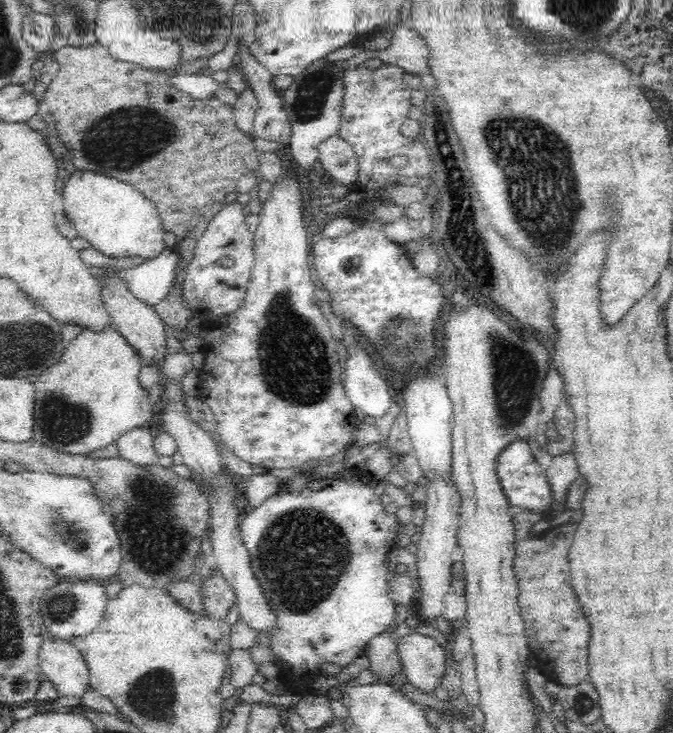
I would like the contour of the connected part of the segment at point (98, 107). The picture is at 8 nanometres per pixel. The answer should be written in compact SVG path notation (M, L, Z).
M98 40L91 45L81 47L67 44L58 49L53 54L53 58L58 63L59 69L57 76L47 86L45 110L54 117L54 121L56 122L55 130L57 131L58 138L66 144L68 150L72 150L76 169L80 170L80 168L82 168L82 170L84 170L84 168L88 168L89 172L98 172L111 176L112 178L118 178L118 176L116 176L118 172L128 172L127 183L136 188L140 194L144 195L144 198L148 200L148 202L152 203L153 206L159 210L162 215L162 229L164 229L165 233L172 232L172 234L176 236L176 242L173 245L174 248L176 248L177 260L180 260L180 266L178 266L178 270L175 270L176 278L174 277L168 294L158 304L155 304L154 308L166 326L170 326L172 330L176 330L175 333L180 333L193 317L192 309L186 304L184 291L182 290L184 274L186 274L186 270L188 270L188 264L194 260L194 250L197 241L202 237L210 220L212 220L211 218L229 201L229 194L235 190L236 183L240 180L240 177L252 173L254 170L259 171L259 153L254 147L254 138L249 137L236 125L234 106L220 102L215 97L209 100L194 100L188 94L175 88L171 76L166 76L166 74L158 73L157 71L149 71L147 68L144 68L144 66L140 66L140 63L137 62L130 64L130 62L115 60L108 51L99 44Z

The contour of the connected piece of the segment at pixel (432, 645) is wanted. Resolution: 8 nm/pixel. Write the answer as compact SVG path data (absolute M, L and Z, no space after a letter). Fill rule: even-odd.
M416 633L395 641L408 681L422 694L434 694L445 680L447 654L444 648L434 638Z

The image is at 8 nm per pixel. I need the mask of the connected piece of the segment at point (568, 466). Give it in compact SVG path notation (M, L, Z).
M572 450L553 459L550 467L545 470L545 476L548 477L550 488L556 498L559 496L559 500L564 498L568 485L578 475L579 470Z

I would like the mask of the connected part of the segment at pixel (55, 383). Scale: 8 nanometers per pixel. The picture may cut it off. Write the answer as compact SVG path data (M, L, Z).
M112 323L99 331L84 327L74 340L70 340L60 362L49 367L33 384L33 438L56 450L83 455L104 448L124 433L142 427L154 416L149 392L139 379L142 361L140 351L136 351Z

